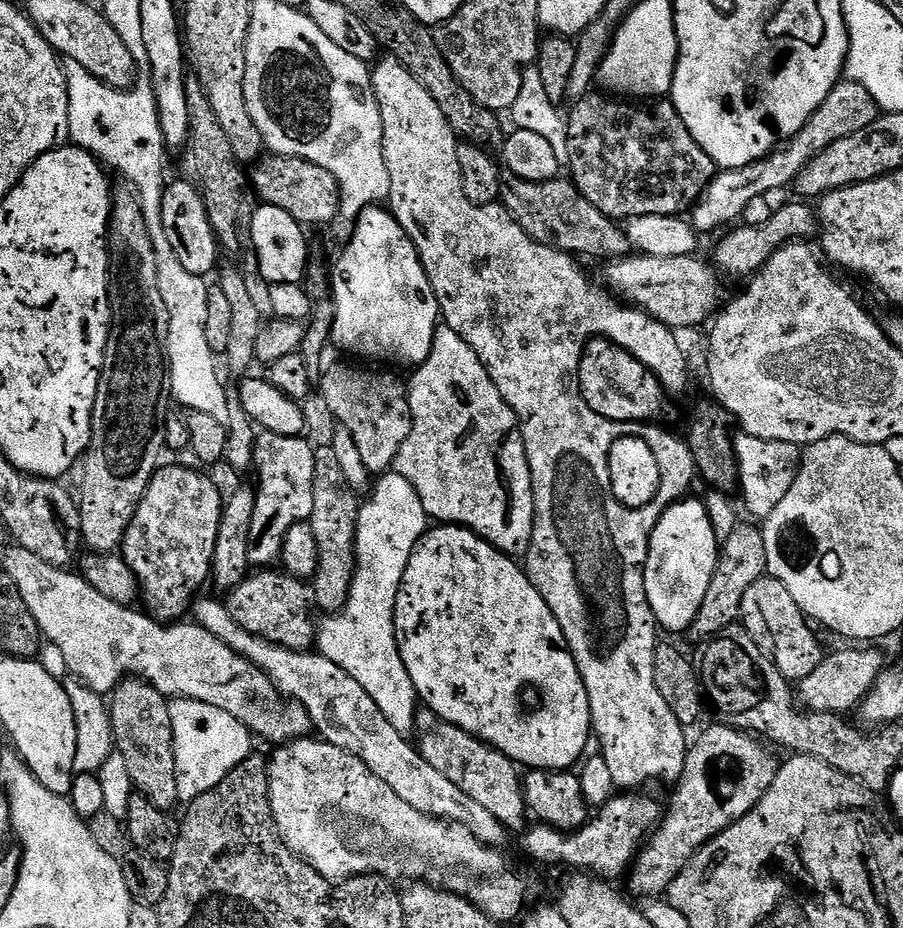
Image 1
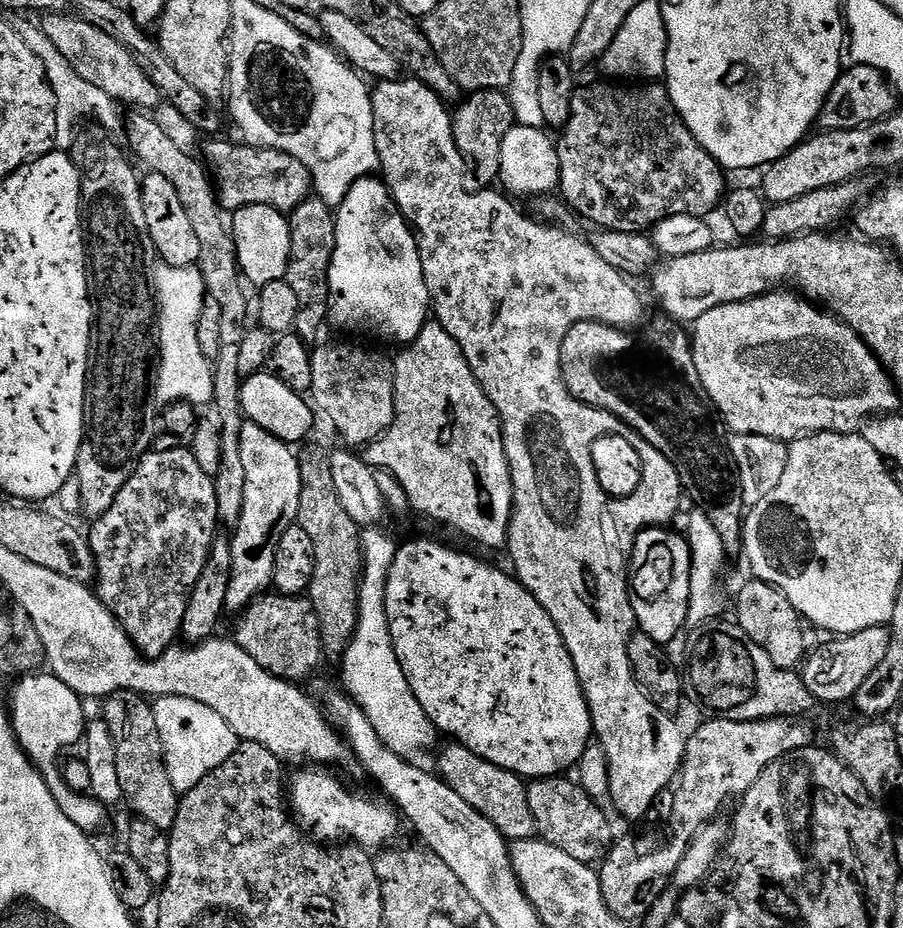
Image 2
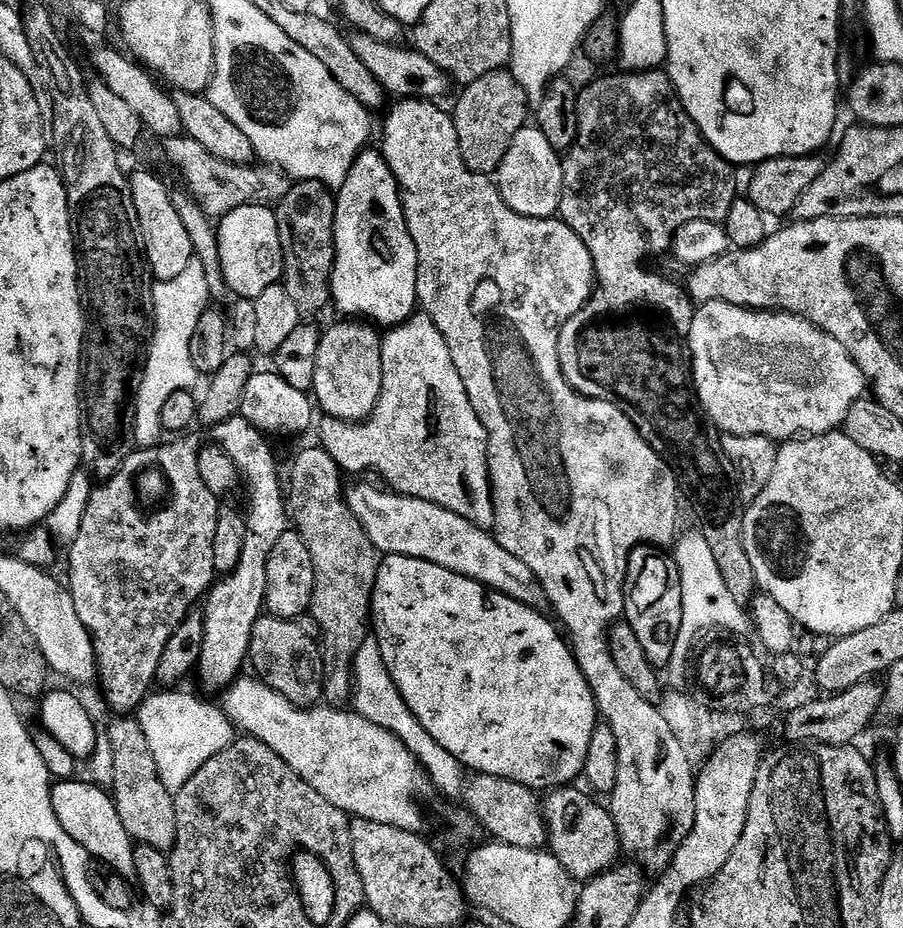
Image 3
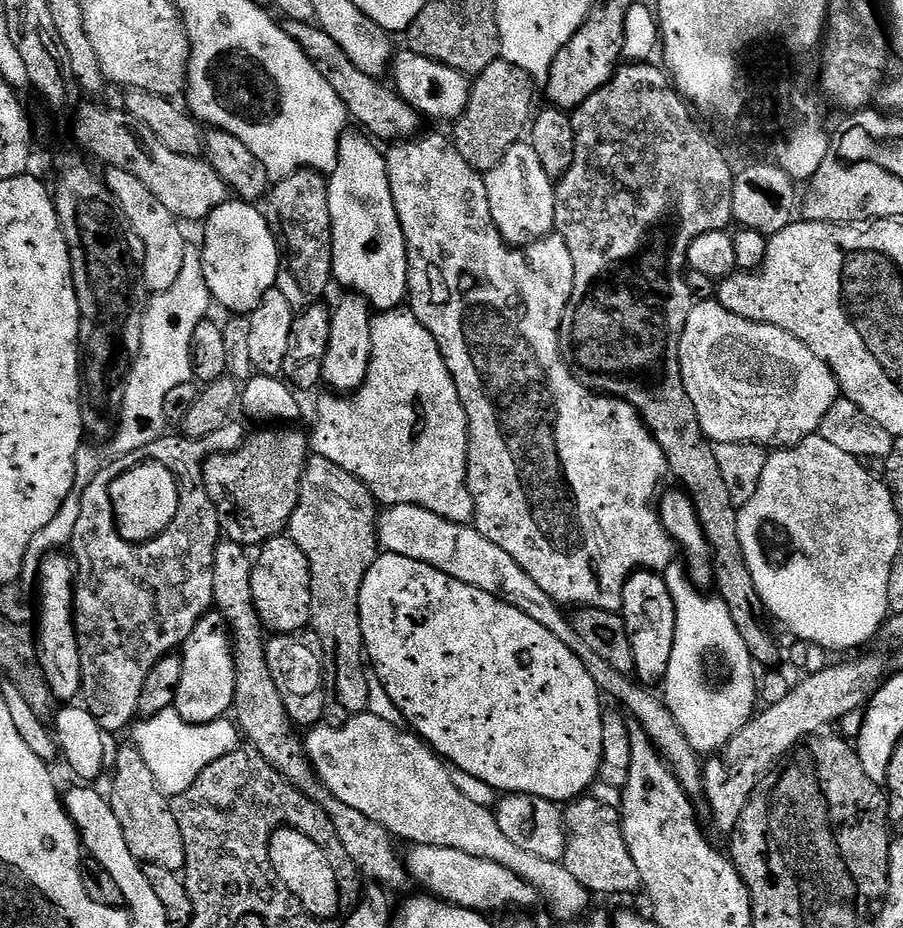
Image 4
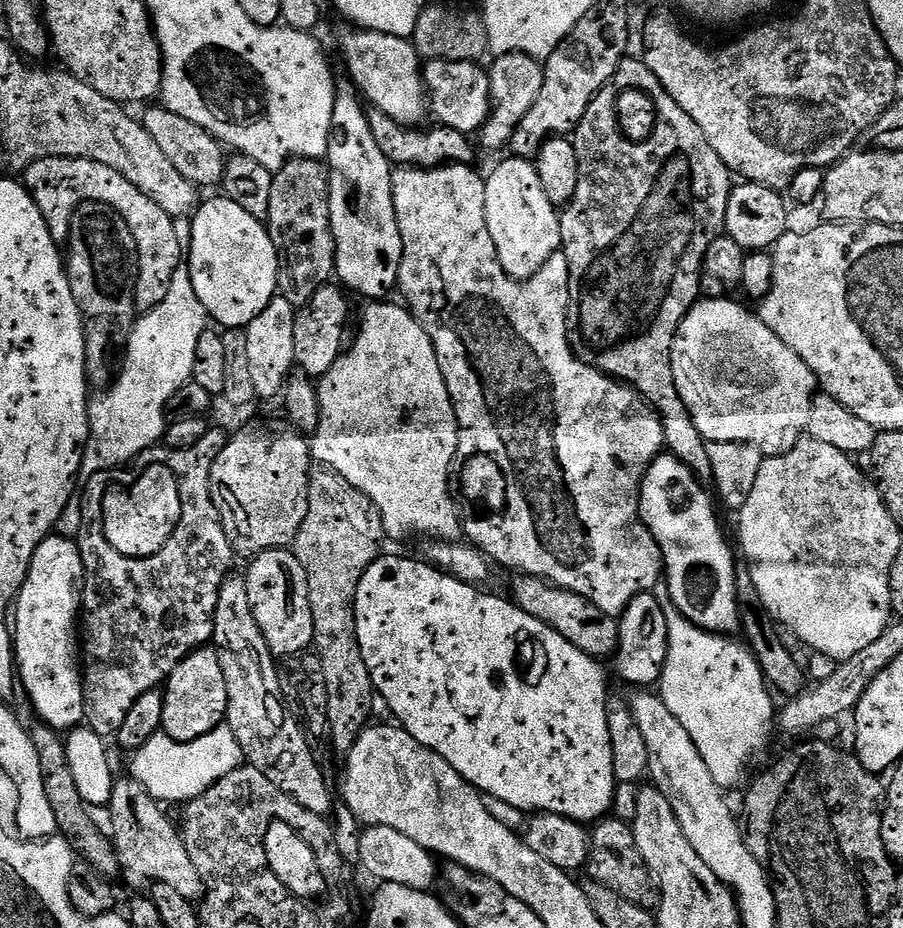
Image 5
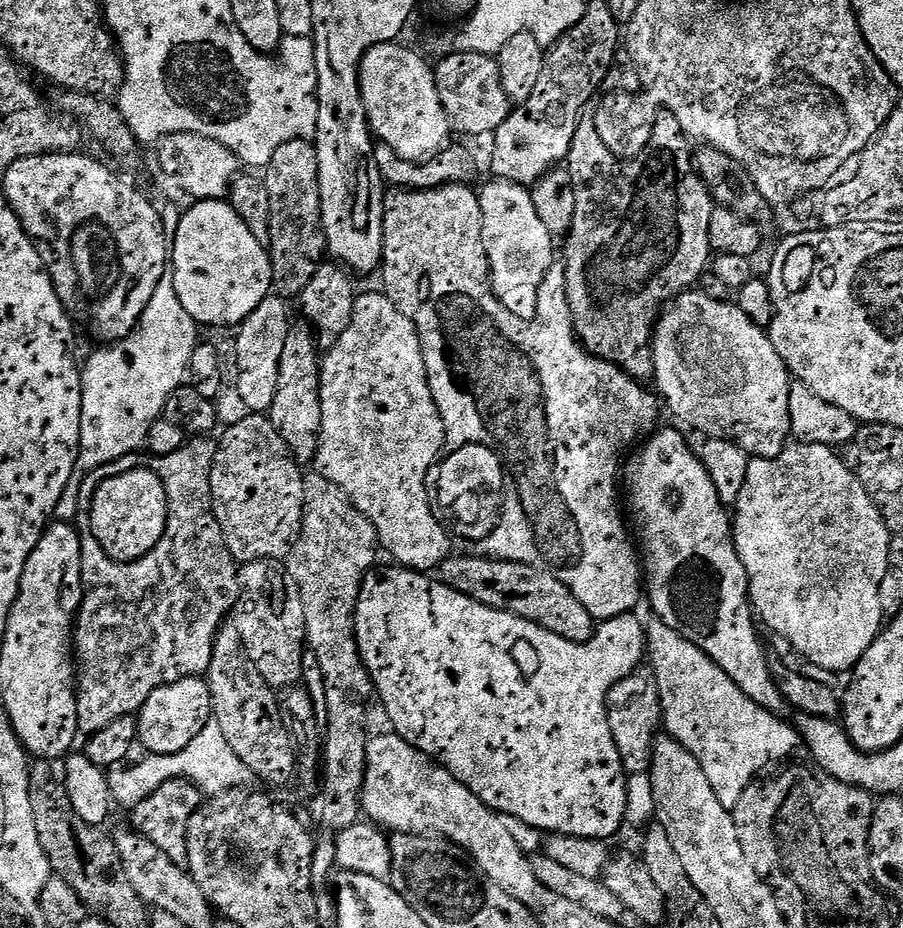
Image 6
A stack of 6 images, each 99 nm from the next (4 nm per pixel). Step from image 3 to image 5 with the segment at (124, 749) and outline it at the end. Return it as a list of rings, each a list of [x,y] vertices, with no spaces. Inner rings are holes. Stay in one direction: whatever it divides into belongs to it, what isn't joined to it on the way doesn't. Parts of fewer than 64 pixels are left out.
[[[125,778],[113,783],[112,797],[106,806],[106,812],[112,819],[110,839],[116,849],[119,867],[141,876],[145,882],[166,883],[188,901],[199,901],[205,891],[202,878],[190,860],[181,829],[176,824],[176,828],[172,825],[171,818],[163,810],[165,811],[137,780]]]

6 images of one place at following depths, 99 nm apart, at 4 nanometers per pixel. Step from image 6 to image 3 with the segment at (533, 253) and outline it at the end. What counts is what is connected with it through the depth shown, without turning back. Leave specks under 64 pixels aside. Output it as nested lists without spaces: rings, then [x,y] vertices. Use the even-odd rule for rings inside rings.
[[[525,126],[515,135],[506,158],[500,163],[500,171],[495,173],[494,183],[500,189],[500,196],[518,214],[526,218],[538,218],[539,220],[553,219],[559,213],[560,199],[563,194],[563,159],[559,152],[548,142],[543,132],[536,126]]]

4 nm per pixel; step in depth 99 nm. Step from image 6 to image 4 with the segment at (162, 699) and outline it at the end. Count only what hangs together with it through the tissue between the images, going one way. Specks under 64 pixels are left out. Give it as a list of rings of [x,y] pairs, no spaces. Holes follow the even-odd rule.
[[[215,615],[201,618],[196,631],[183,645],[184,674],[175,687],[175,711],[181,718],[191,724],[209,724],[223,720],[233,711],[237,689],[237,653],[234,651],[234,640],[229,635],[227,623],[216,624]]]

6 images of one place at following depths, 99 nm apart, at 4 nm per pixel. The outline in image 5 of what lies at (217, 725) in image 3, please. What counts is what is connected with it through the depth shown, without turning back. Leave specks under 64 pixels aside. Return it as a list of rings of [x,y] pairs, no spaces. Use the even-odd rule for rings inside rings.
[[[218,726],[210,734],[190,742],[178,742],[163,734],[154,735],[131,758],[131,779],[137,780],[157,802],[178,806],[198,798],[223,776],[245,763],[238,738],[234,738],[226,726]]]

